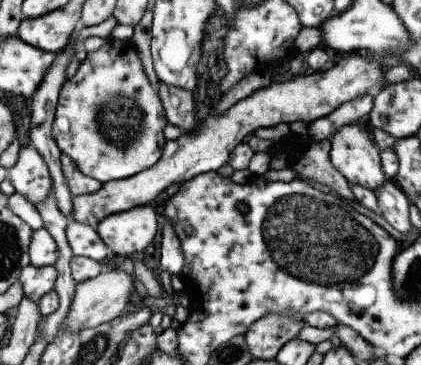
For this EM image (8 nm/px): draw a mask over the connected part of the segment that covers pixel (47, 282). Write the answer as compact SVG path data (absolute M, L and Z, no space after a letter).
M27 264L18 275L22 297L28 297L37 305L42 295L54 289L55 277L57 272L53 266L35 267Z

